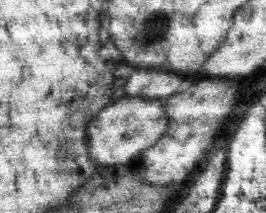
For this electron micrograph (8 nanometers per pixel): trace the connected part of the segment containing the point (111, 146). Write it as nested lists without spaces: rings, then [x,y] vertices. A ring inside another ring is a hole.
[[[122,94],[113,99],[106,108],[92,116],[86,128],[90,157],[99,166],[123,165],[131,159],[152,148],[166,134],[168,118],[164,102],[158,99],[147,99]]]

